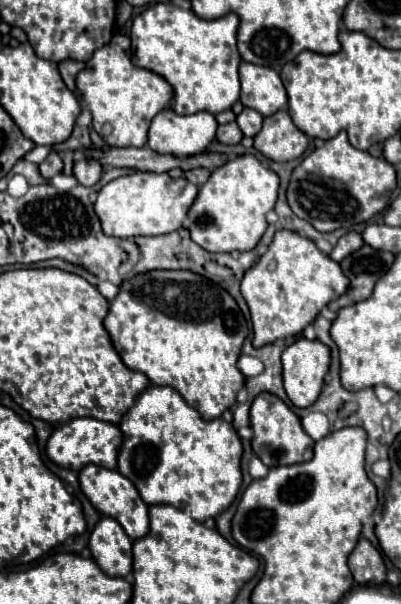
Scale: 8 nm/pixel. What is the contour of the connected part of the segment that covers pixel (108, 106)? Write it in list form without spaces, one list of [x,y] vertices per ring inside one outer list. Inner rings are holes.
[[[116,34],[106,46],[94,52],[86,68],[76,76],[76,86],[92,112],[92,126],[110,148],[144,146],[148,142],[148,128],[152,118],[172,106],[174,90],[158,74],[138,68],[130,60],[130,38]]]

